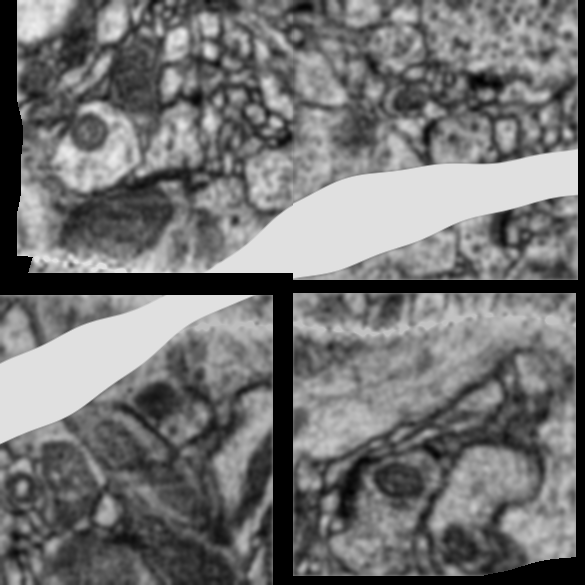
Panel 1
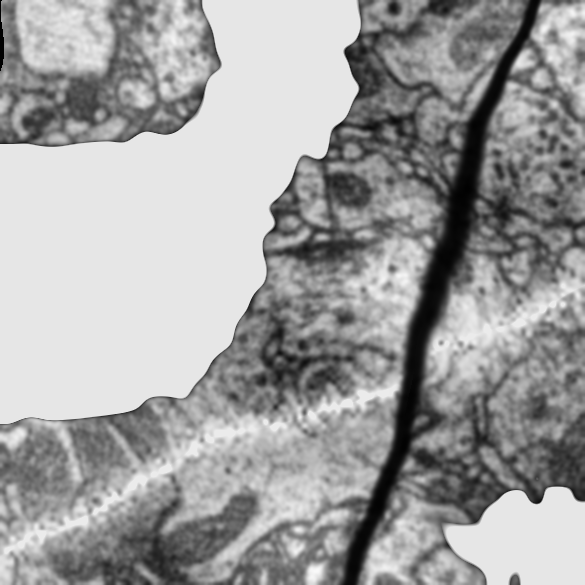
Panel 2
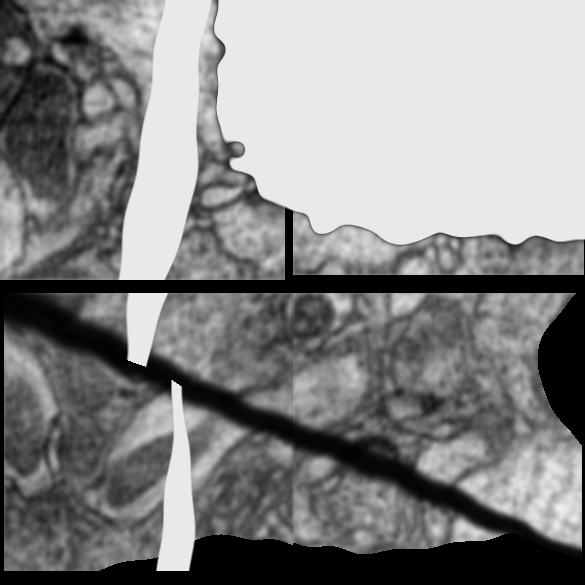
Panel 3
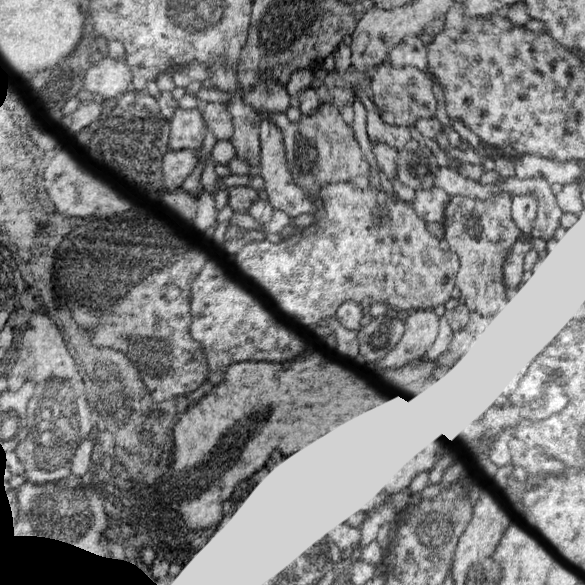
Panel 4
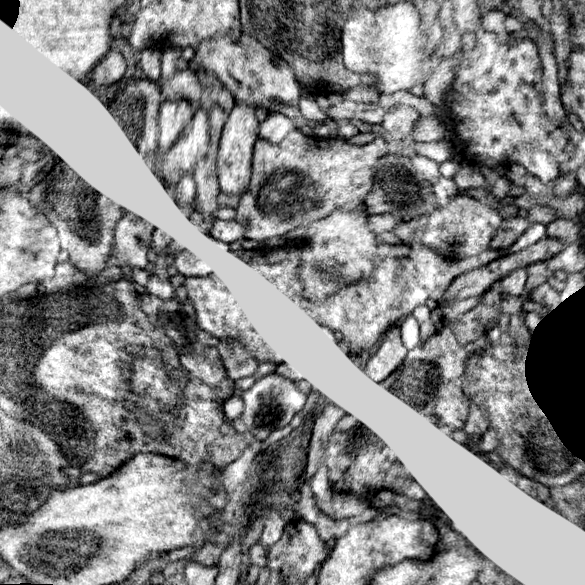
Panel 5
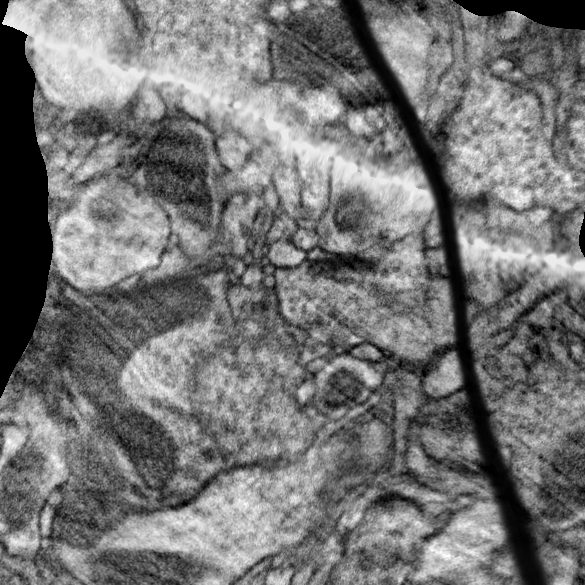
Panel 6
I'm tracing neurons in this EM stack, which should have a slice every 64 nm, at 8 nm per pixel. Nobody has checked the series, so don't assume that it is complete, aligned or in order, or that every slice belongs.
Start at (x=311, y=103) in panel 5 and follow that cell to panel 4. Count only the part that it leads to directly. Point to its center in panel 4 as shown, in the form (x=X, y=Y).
(x=299, y=82)

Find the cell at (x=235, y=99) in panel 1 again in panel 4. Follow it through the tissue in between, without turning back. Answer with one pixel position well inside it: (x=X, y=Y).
(x=241, y=199)

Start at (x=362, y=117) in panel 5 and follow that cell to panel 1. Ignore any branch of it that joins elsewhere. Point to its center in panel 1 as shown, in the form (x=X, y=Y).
(x=408, y=11)

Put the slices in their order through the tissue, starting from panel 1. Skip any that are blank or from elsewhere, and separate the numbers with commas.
1, 4, 2, 3, 6, 5

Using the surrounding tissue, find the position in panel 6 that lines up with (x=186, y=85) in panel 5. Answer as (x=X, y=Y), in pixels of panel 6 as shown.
(x=242, y=125)

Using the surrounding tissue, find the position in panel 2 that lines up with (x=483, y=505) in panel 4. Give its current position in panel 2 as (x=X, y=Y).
(x=397, y=527)

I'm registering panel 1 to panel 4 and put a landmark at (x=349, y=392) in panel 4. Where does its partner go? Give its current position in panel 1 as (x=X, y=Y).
(x=353, y=405)

